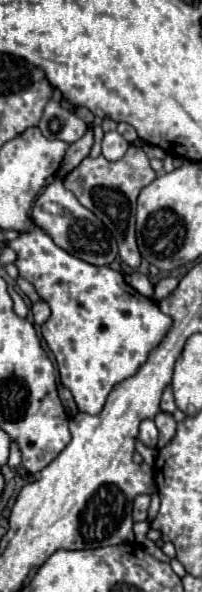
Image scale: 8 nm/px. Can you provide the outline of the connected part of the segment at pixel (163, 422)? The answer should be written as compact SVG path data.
M159 412L157 416L155 416L155 424L157 424L157 428L159 428L159 450L161 448L165 448L171 440L173 440L173 436L175 436L175 420L173 420L173 416L171 414L163 414L163 412Z

